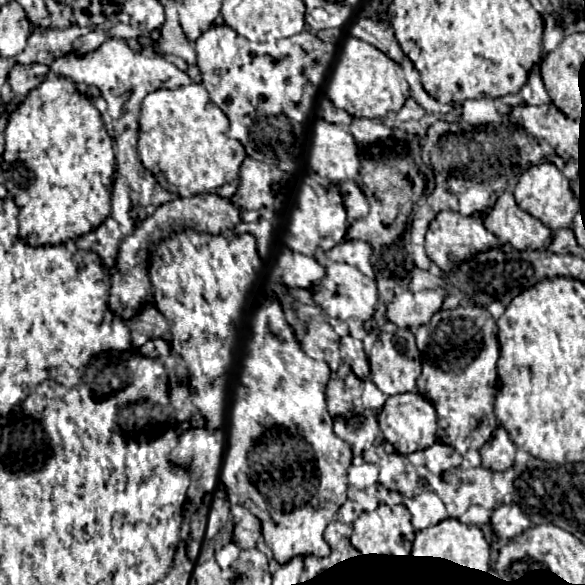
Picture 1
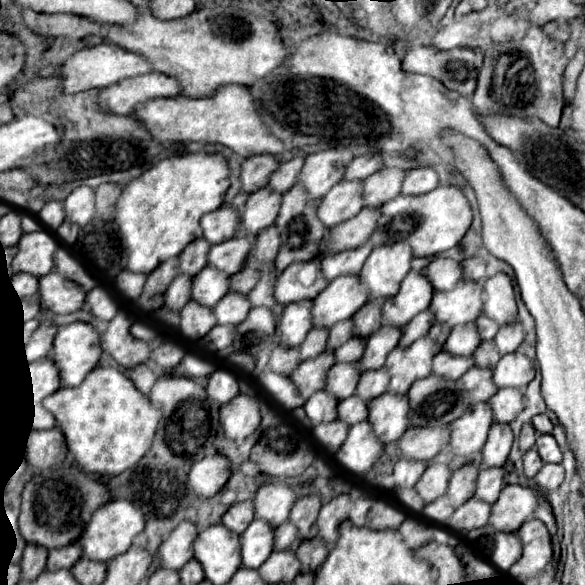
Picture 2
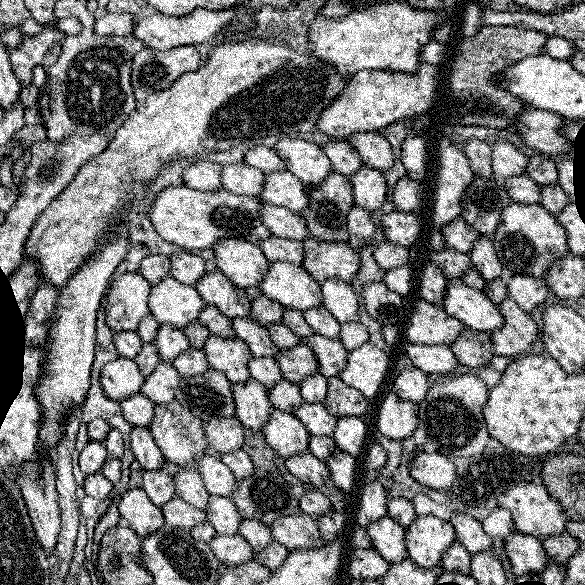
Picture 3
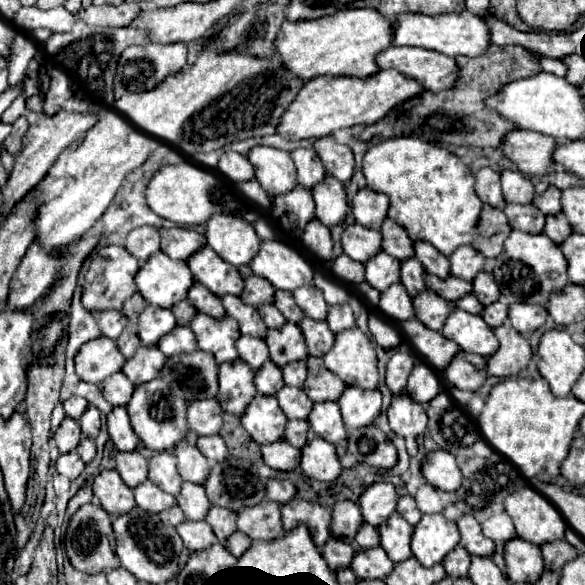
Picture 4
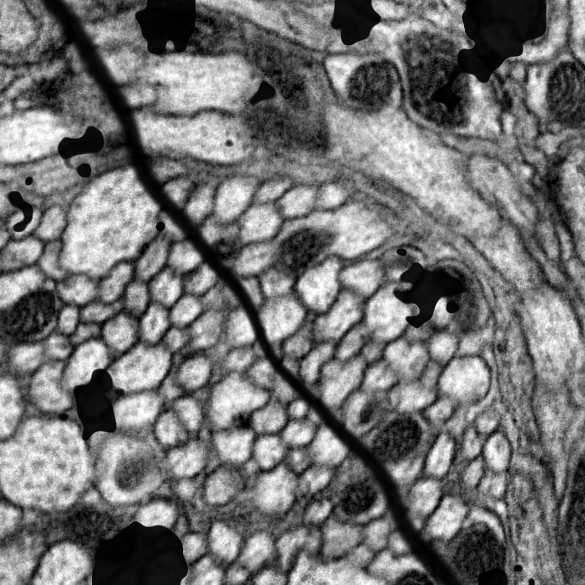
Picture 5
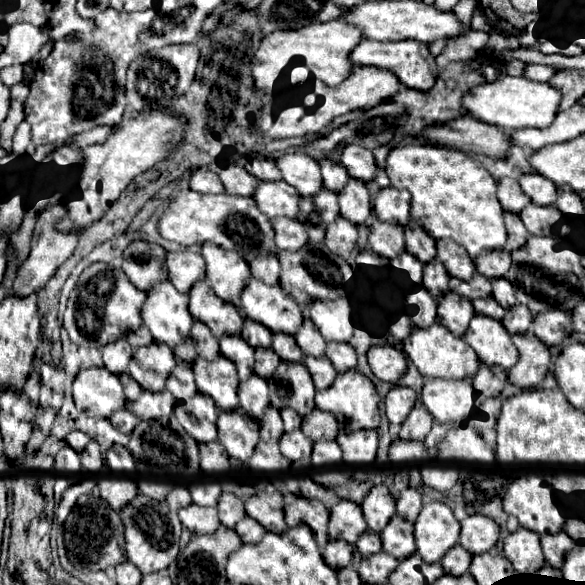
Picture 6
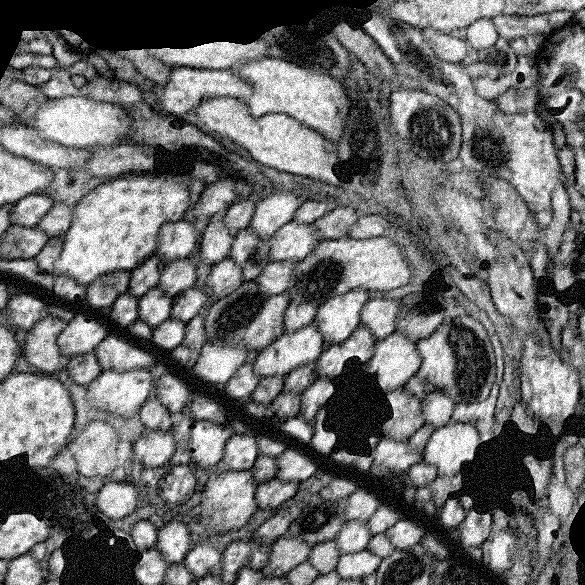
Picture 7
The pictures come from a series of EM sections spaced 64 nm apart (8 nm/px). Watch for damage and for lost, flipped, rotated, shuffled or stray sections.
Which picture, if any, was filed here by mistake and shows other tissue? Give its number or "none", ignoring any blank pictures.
1

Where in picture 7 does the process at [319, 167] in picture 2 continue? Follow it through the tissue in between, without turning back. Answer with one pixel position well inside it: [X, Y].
[270, 213]

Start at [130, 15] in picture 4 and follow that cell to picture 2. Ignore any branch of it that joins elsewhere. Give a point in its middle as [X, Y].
[507, 28]

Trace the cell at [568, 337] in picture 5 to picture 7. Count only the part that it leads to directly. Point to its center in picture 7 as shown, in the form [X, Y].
[550, 387]

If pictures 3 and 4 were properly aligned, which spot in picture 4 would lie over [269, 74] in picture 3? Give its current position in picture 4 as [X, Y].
[248, 74]

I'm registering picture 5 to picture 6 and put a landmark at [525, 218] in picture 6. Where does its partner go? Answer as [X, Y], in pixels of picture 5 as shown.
[37, 249]

